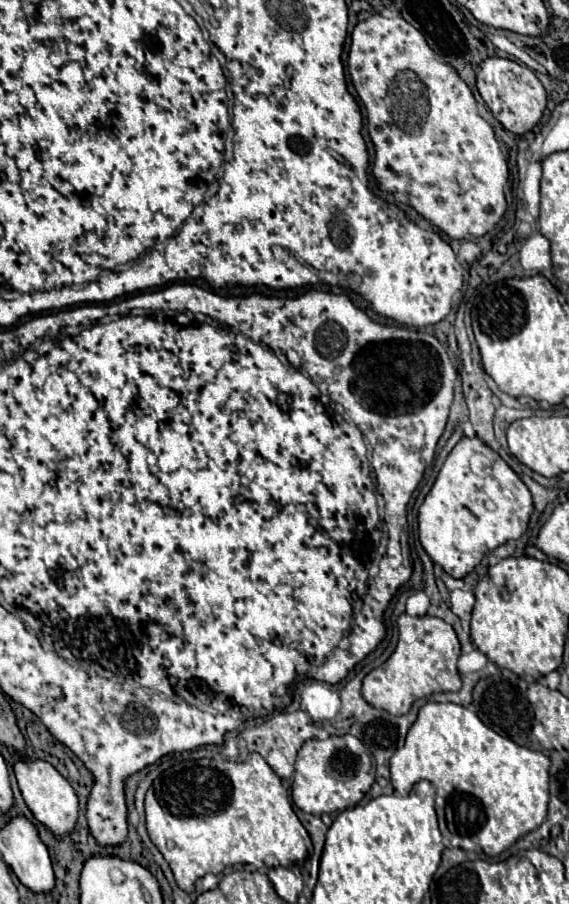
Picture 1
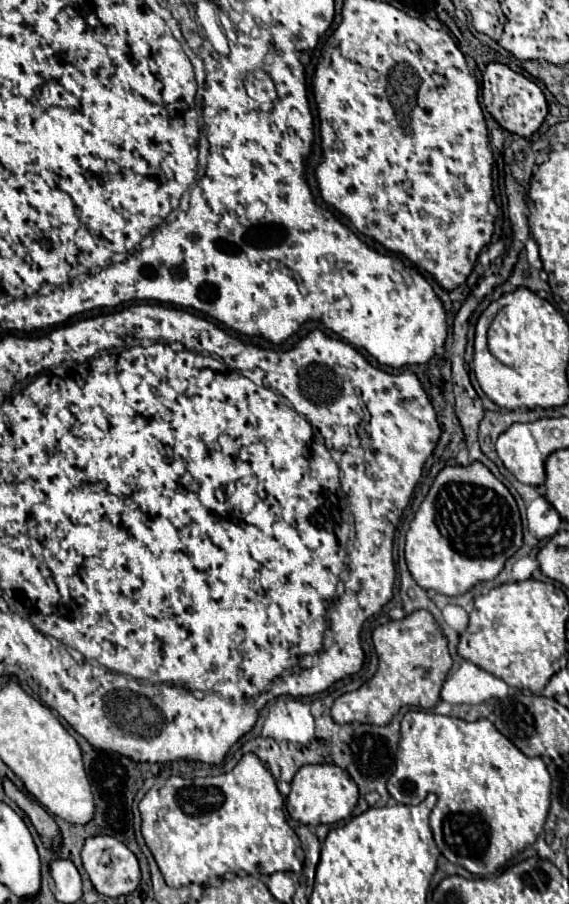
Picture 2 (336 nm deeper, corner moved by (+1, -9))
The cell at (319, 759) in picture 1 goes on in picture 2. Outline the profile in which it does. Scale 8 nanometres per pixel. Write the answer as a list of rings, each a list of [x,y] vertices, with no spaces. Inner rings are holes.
[[[318,763],[318,765],[304,765],[292,779],[292,791],[286,797],[286,809],[294,821],[304,825],[328,825],[338,823],[352,815],[358,803],[358,785],[348,775],[346,769],[332,765],[332,763]]]

